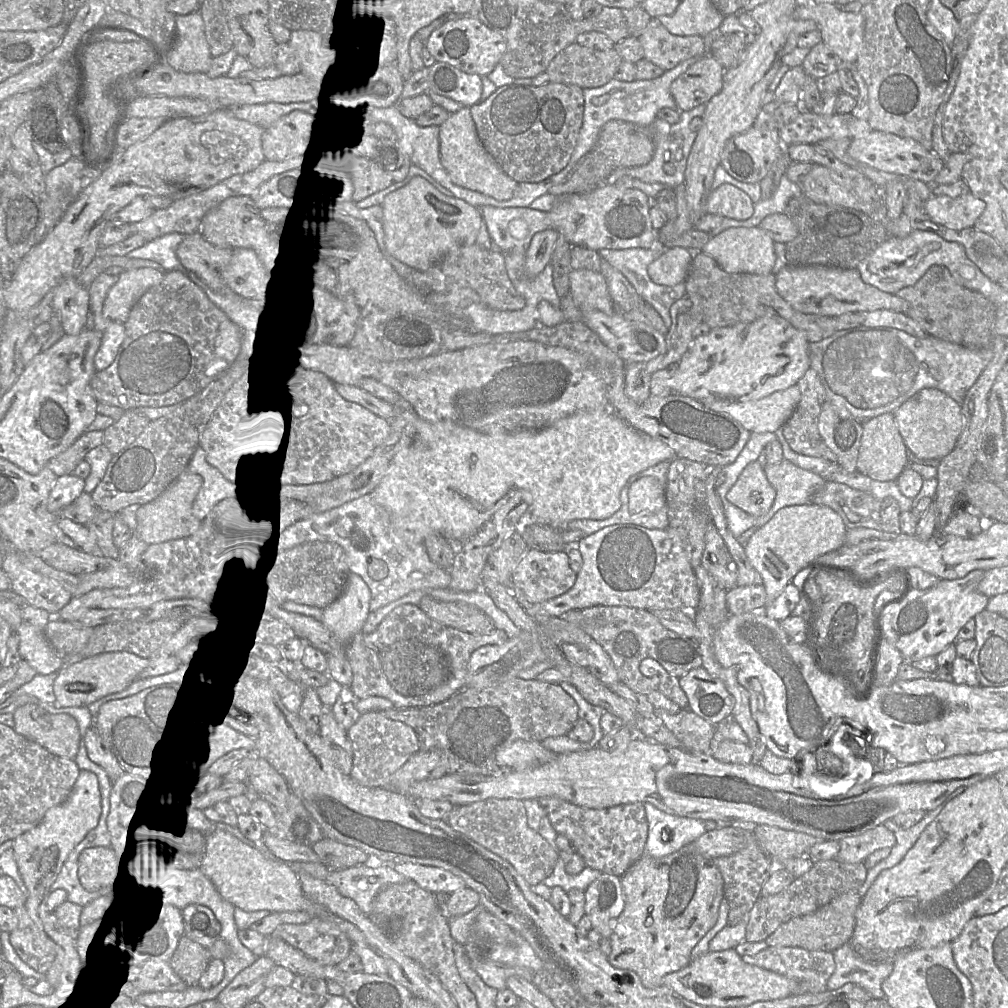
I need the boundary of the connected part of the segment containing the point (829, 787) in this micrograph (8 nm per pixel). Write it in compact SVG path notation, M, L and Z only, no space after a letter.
M800 769L799 781L795 786L801 789L801 796L812 799L833 800L847 793L845 789L845 776L837 779L829 775L823 776L819 771L809 775Z

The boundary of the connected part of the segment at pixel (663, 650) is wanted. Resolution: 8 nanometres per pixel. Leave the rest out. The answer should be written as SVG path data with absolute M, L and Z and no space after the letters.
M594 606L573 610L562 618L579 625L603 647L613 661L619 682L636 693L647 696L658 690L659 686L658 678L647 678L640 672L643 660L651 659L658 662L669 675L679 679L689 671L702 667L698 642L665 628L650 611L624 606Z

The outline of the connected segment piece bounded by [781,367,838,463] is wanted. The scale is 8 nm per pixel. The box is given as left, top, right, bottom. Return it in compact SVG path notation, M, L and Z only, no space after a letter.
M809 367L805 374L798 380L797 386L801 392L800 401L790 418L781 427L787 443L796 453L838 463L836 454L826 446L818 430L818 417L821 407L826 401L826 394L817 372Z

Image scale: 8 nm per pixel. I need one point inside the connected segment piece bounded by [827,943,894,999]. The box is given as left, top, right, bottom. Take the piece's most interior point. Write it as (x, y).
(850, 968)

